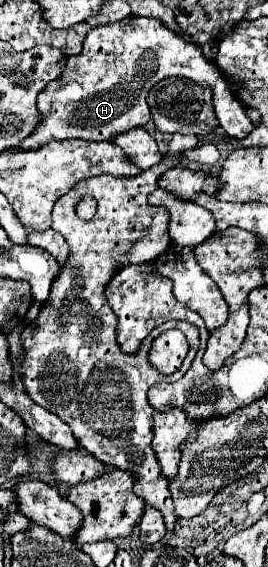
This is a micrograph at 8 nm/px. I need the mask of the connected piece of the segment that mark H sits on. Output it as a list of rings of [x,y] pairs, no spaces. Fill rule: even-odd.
[[[128,16],[126,20],[96,26],[88,32],[82,52],[68,56],[62,76],[38,94],[40,122],[18,148],[34,150],[50,140],[72,138],[110,140],[114,134],[144,126],[150,120],[146,94],[158,80],[168,76],[190,78],[200,88],[210,88],[216,118],[226,134],[234,138],[250,134],[252,122],[246,116],[246,108],[230,94],[216,64],[206,60],[200,46],[186,42],[180,34],[166,28],[166,24],[158,24],[158,20]]]

